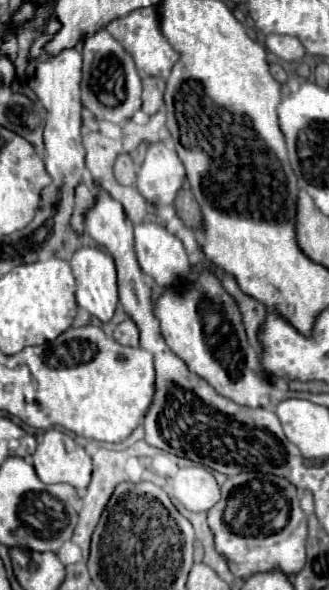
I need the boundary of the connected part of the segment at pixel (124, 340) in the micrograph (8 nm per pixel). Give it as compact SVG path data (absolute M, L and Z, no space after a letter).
M125 319L123 323L119 323L117 329L113 331L113 337L121 345L139 347L139 331L137 331L137 325L131 319Z

